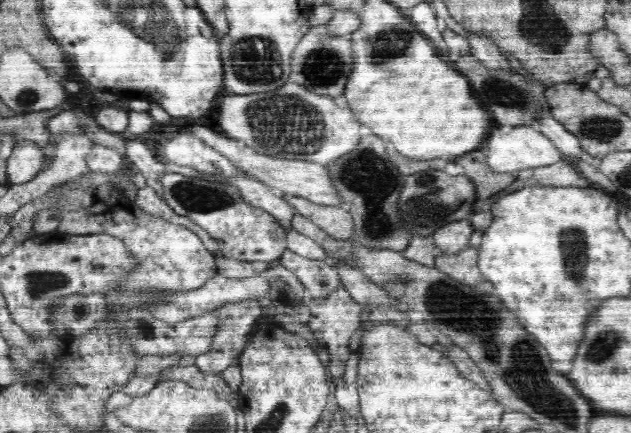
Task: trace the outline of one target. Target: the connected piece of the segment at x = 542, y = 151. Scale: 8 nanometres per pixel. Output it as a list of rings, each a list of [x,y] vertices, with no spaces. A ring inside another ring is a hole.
[[[499,127],[487,141],[487,165],[497,173],[513,173],[554,165],[564,158],[559,148],[536,127]]]

